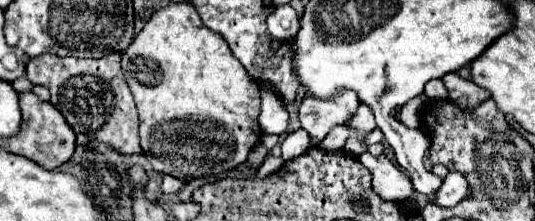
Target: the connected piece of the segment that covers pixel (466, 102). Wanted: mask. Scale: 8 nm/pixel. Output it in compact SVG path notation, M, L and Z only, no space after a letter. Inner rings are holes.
M456 73L444 75L442 81L448 89L448 99L466 111L472 111L490 99L490 93L486 89L480 89L474 81L466 81Z

